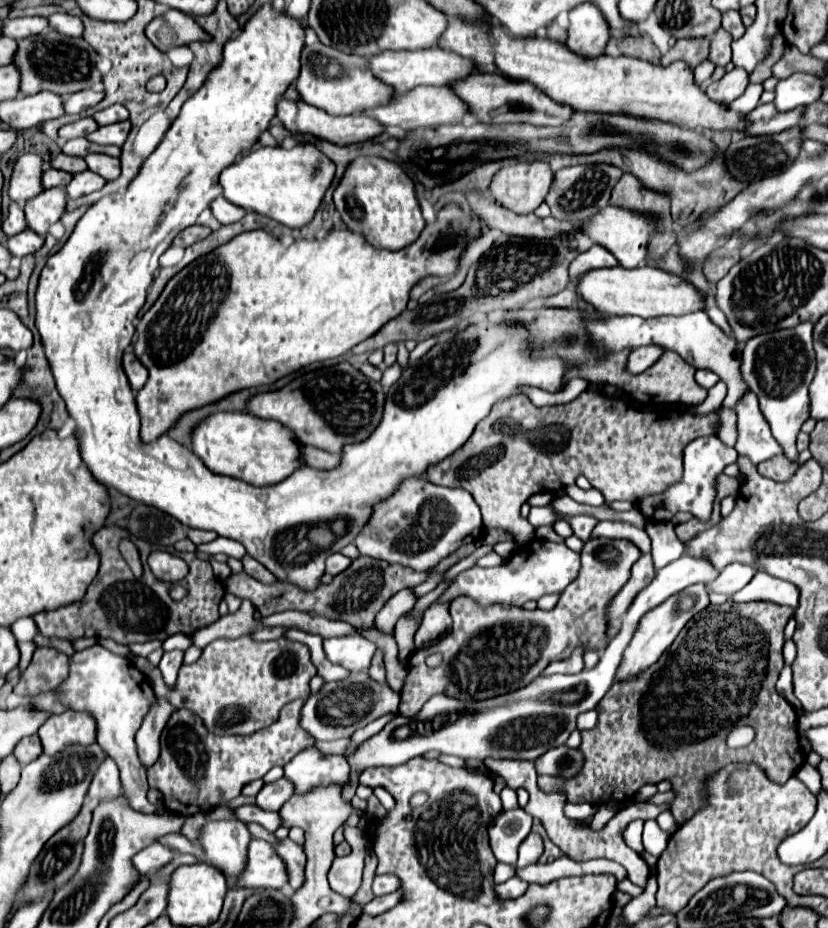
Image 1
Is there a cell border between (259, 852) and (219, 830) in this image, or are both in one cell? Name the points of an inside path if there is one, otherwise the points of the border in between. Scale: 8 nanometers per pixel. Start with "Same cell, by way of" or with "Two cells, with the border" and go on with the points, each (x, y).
Two cells, with the border (238, 887), (237, 882), (239, 881), (240, 875), (244, 872), (245, 866), (247, 865), (249, 844), (253, 838)

